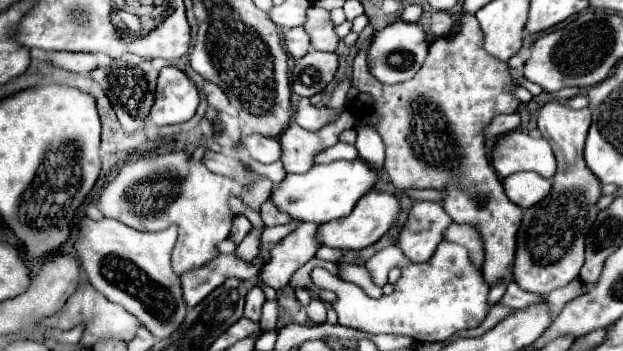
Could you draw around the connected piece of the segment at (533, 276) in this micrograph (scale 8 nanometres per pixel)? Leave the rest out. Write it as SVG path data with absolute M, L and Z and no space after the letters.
M547 102L539 110L537 126L543 138L553 146L557 172L551 180L553 186L549 196L523 212L521 228L517 234L515 266L511 266L511 274L515 274L513 280L523 290L531 288L529 292L545 296L579 276L585 260L585 236L599 214L597 202L601 198L601 182L589 174L583 158L585 138L591 126L591 112L587 108L571 110L559 102Z

